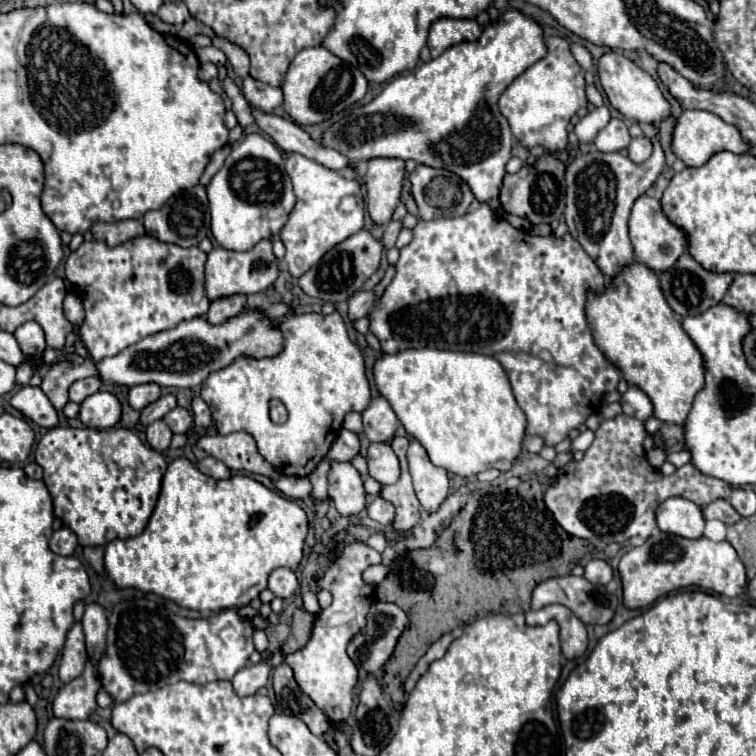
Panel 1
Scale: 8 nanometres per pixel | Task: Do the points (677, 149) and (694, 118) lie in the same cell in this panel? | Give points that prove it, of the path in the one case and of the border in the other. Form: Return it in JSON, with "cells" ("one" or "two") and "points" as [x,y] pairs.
{"cells":"one","points":[[695,140]]}

